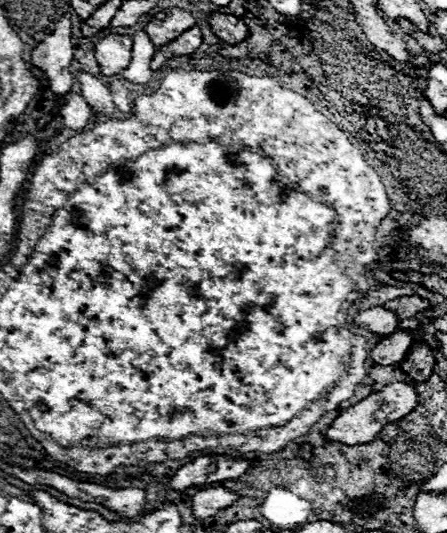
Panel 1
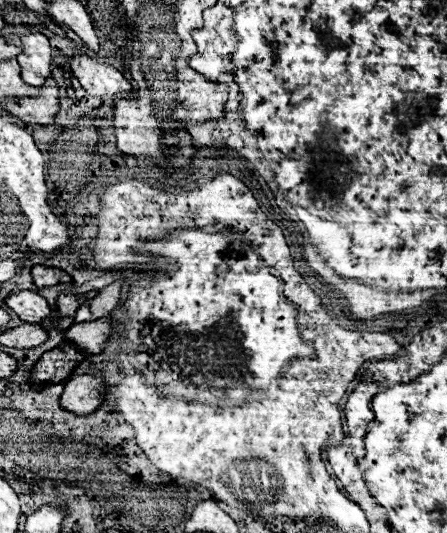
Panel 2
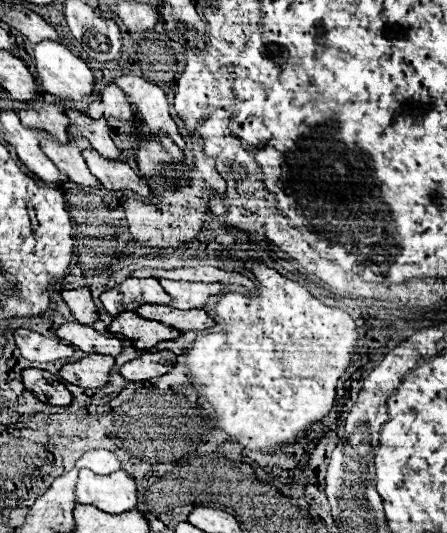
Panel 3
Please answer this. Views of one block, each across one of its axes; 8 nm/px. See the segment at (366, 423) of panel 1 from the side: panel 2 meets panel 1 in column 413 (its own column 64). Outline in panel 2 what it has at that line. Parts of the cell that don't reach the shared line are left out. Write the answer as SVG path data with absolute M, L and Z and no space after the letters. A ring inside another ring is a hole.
M72 376L60 396L60 406L72 414L92 414L104 400L104 384L94 376Z

